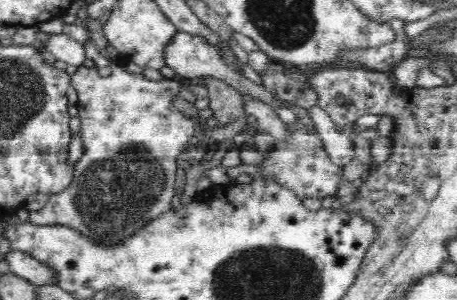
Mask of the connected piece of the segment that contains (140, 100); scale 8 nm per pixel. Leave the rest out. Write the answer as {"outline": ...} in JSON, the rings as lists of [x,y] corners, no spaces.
{"outline":[[[101,55],[101,60],[97,62],[94,60],[95,65],[92,68],[86,68],[80,65],[75,74],[70,76],[70,84],[73,89],[77,91],[78,102],[78,116],[81,121],[80,135],[84,143],[84,155],[82,158],[75,163],[75,175],[71,182],[71,186],[59,194],[55,194],[49,197],[45,206],[38,211],[29,211],[29,222],[41,225],[41,226],[67,226],[76,230],[79,235],[84,236],[88,242],[98,244],[98,246],[104,246],[104,248],[115,248],[115,246],[121,246],[123,242],[127,242],[129,238],[133,238],[151,224],[153,220],[157,220],[159,216],[167,214],[172,210],[171,202],[173,202],[173,196],[176,195],[176,189],[173,185],[175,182],[175,172],[177,172],[178,164],[176,163],[177,157],[179,157],[187,148],[192,145],[192,140],[195,136],[200,136],[198,132],[197,123],[198,121],[189,115],[180,112],[173,105],[175,96],[179,94],[184,82],[175,81],[174,79],[164,79],[159,82],[153,82],[146,80],[144,76],[134,75],[126,72],[119,62],[114,61],[111,58],[107,58]]]}

